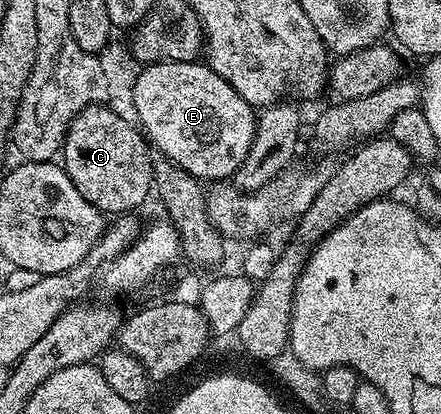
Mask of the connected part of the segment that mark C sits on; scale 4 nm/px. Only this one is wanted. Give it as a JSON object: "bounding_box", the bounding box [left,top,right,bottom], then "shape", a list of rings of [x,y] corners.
{"bounding_box":[63,105,154,217],"shape":[[[94,105],[80,111],[65,134],[63,166],[69,180],[88,203],[113,217],[136,212],[154,190],[150,144],[130,123],[109,105]]]}

